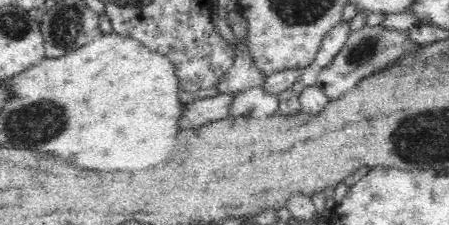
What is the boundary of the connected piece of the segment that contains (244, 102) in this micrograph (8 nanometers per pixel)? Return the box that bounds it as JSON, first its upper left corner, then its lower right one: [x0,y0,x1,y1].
[230,86,280,118]

